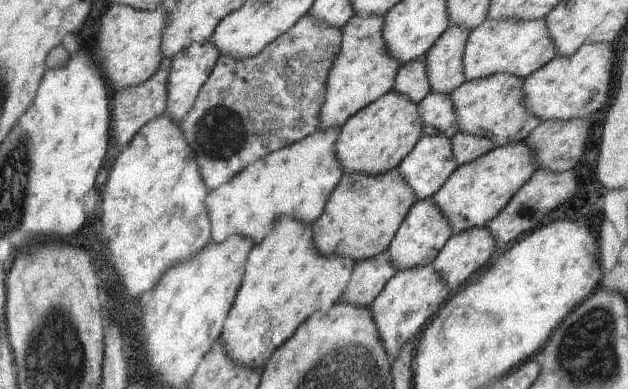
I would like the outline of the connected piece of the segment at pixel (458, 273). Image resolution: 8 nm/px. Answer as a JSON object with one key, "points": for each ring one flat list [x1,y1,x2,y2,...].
{"points":[[474,227,453,235,438,253,435,267,455,292,490,260,496,250,494,234,486,227]]}

